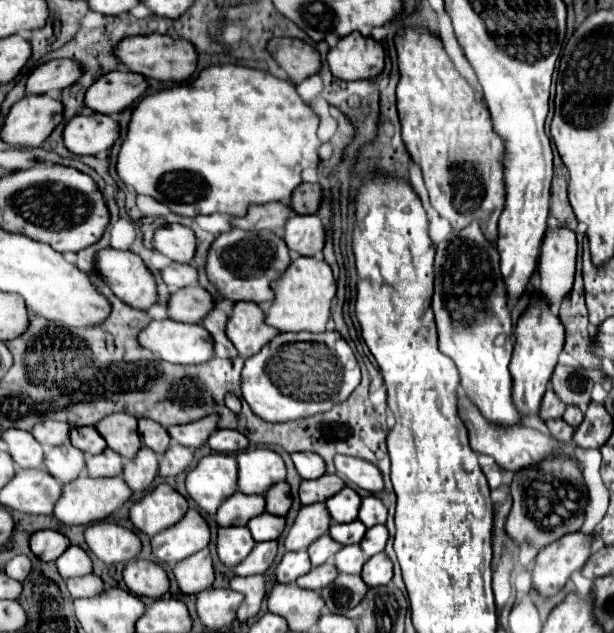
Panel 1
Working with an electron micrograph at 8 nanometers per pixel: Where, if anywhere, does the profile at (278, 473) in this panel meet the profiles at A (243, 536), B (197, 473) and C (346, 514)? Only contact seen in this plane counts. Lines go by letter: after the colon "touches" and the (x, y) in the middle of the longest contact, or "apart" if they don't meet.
A: apart
B: touches (236, 472)
C: apart

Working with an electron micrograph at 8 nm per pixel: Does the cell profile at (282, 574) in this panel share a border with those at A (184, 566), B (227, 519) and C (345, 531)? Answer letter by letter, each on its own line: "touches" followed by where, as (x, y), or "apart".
A: apart
B: apart
C: apart

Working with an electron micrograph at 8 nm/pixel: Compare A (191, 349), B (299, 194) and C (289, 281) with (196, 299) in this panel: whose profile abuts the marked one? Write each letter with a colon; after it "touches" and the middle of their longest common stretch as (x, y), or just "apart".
A: touches (183, 321)
B: apart
C: apart

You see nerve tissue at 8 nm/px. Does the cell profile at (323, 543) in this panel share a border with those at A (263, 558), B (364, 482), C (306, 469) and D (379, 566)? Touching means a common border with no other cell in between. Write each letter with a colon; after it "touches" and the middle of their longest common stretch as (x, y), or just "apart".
A: apart
B: apart
C: apart
D: apart

